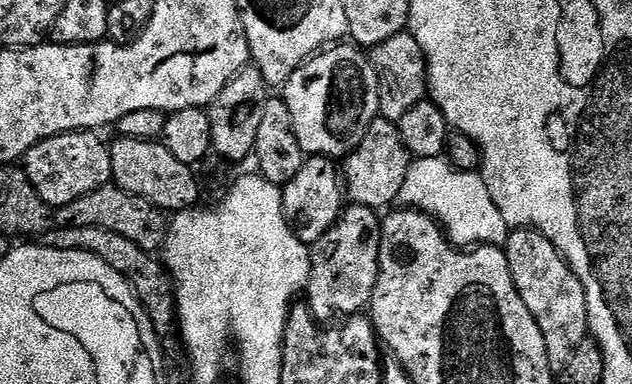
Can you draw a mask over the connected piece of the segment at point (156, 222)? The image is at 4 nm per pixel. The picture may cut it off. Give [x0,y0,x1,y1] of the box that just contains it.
[56,184,168,252]

